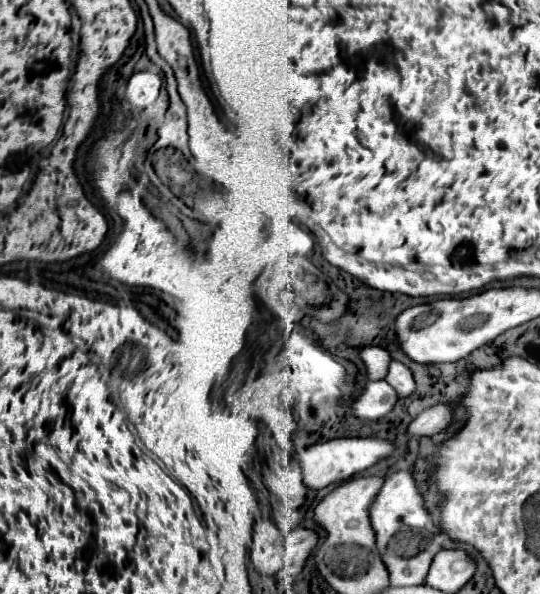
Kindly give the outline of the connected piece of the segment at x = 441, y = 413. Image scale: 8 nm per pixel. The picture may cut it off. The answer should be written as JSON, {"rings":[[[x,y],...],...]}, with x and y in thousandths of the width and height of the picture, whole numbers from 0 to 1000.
{"rings":[[[819,680],[819,684],[804,684],[785,690],[781,697],[774,697],[759,717],[756,717],[756,734],[767,737],[781,737],[781,734],[804,734],[819,724],[826,724],[826,717],[837,714],[837,684]]]}

